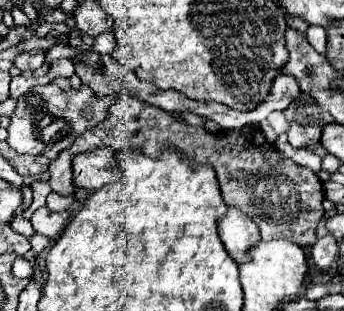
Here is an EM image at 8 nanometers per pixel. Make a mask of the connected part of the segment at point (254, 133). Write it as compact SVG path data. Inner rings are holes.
M120 97L110 107L110 115L106 121L76 137L76 141L50 163L48 171L52 191L58 195L74 193L70 167L74 155L100 147L120 151L120 141L130 147L144 147L142 153L148 153L150 157L158 157L164 147L176 145L184 155L214 167L226 205L250 215L252 221L258 225L264 241L286 239L302 247L316 243L314 231L324 215L322 181L310 169L296 165L292 159L278 153L278 149L266 141L260 127L244 125L240 129L220 129L216 133L208 133L204 127L192 127L176 121L166 111L148 103L144 105L144 101L138 101L134 97Z

